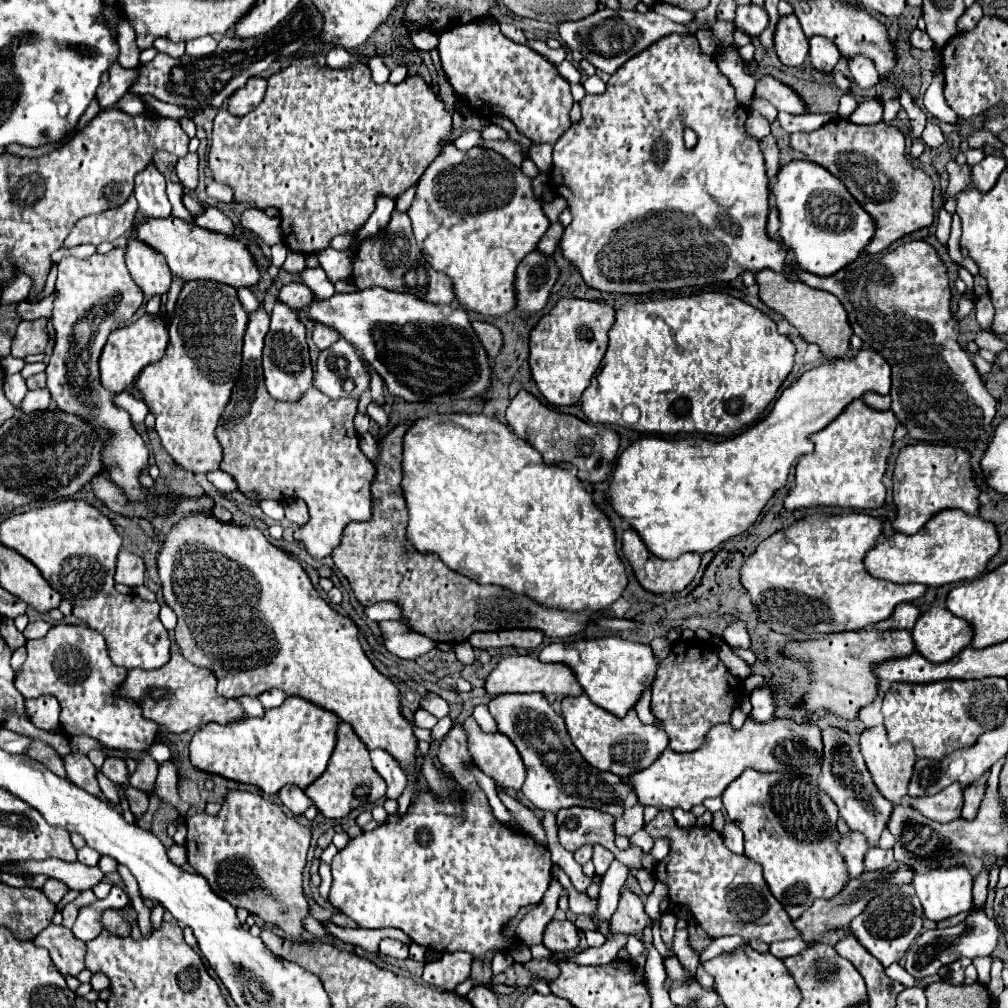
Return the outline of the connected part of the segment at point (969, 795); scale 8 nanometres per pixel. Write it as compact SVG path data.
M972 784L964 790L964 808L962 808L962 816L966 820L972 820L984 800L984 792L986 792L986 784Z

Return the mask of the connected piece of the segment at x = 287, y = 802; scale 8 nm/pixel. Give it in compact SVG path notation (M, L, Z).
M294 784L284 786L284 788L278 792L278 796L280 796L280 800L284 802L284 806L290 808L294 814L304 814L304 810L312 804L312 802L308 800L308 796L304 794L304 790L300 790L300 788L294 786Z

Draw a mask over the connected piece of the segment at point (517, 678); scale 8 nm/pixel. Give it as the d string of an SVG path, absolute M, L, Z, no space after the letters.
M526 654L526 656L508 656L502 658L496 666L496 670L486 678L484 688L492 696L500 694L510 694L510 692L540 692L544 696L556 694L556 696L580 696L584 690L580 688L572 668L568 664L544 664L538 658Z

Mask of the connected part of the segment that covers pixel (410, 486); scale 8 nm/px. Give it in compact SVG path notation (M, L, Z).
M428 414L426 418L418 418L404 436L402 468L404 468L402 488L404 488L404 498L408 502L408 512L410 512L408 538L412 540L418 552L434 552L454 572L460 572L472 580L476 578L480 584L504 586L512 590L514 594L522 594L522 596L536 600L538 604L546 608L556 608L556 610L566 610L566 612L586 612L586 610L604 612L622 596L628 584L628 576L626 576L624 562L620 560L618 550L616 550L614 528L606 512L594 504L592 496L586 492L586 488L578 480L576 468L572 468L572 464L568 462L546 464L536 448L516 438L516 434L512 434L510 428L500 424L498 420L492 420L484 414Z

